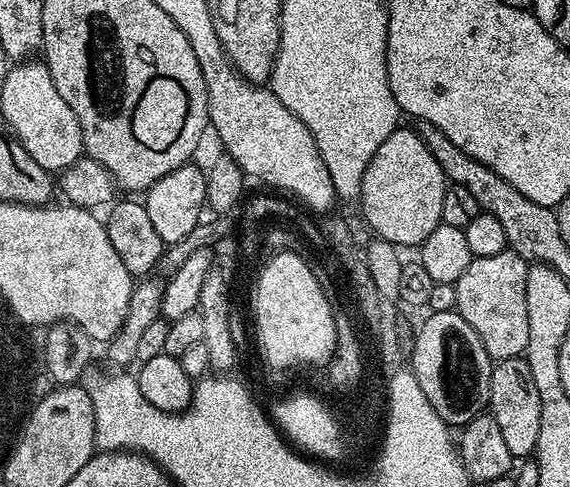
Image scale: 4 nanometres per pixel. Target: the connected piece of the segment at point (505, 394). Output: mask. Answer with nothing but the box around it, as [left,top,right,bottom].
[488,356,540,459]

